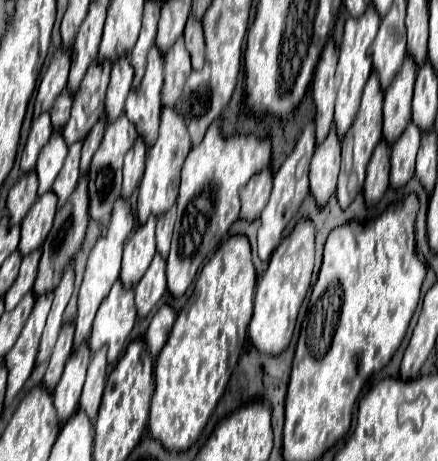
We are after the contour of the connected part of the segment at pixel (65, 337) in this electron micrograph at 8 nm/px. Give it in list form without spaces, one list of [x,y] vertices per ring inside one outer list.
[[[66,323],[58,335],[58,341],[54,345],[54,351],[52,351],[52,357],[50,357],[46,375],[44,375],[44,385],[48,387],[48,391],[54,391],[56,383],[62,375],[62,369],[66,365],[66,359],[72,353],[72,337],[74,337],[74,325]]]

